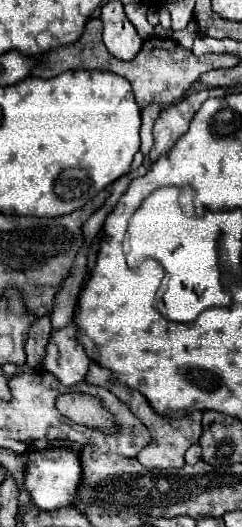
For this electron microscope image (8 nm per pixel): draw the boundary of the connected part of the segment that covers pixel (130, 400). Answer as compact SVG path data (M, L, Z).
M92 362L90 368L88 368L88 374L86 374L84 382L86 382L86 384L94 384L94 386L106 386L108 390L112 390L112 394L116 394L124 404L128 404L130 410L132 410L132 414L134 414L136 418L140 418L140 422L148 428L152 442L150 442L148 446L144 446L144 448L138 452L138 456L136 456L138 462L140 462L142 466L158 468L158 470L184 466L184 452L188 450L190 444L198 442L198 438L200 438L200 434L202 434L202 422L200 422L200 420L202 420L202 412L192 412L190 416L178 418L178 420L174 420L174 418L162 418L162 416L158 416L158 414L150 408L150 404L146 402L146 398L144 398L140 392L128 388L126 384L110 382L108 378L110 378L108 370L104 370L102 366L96 366L96 364Z

